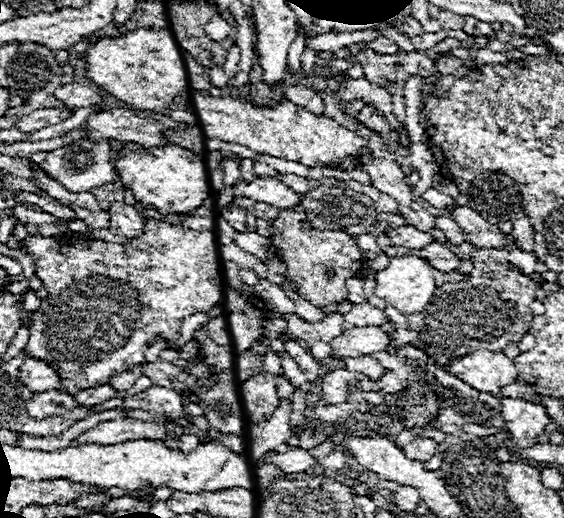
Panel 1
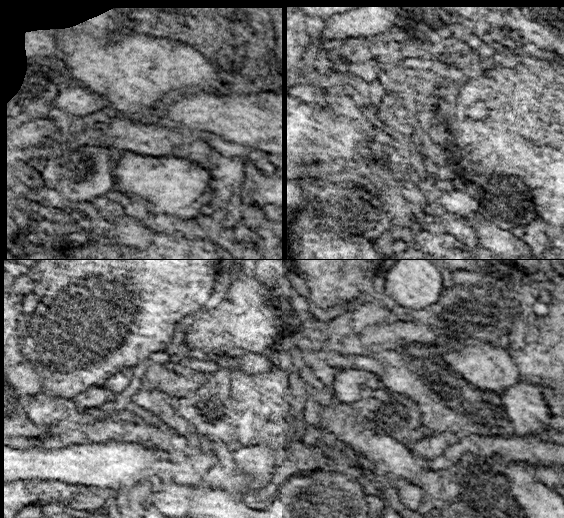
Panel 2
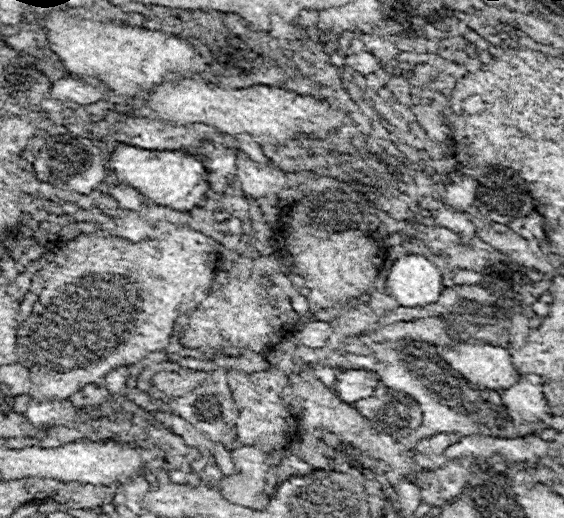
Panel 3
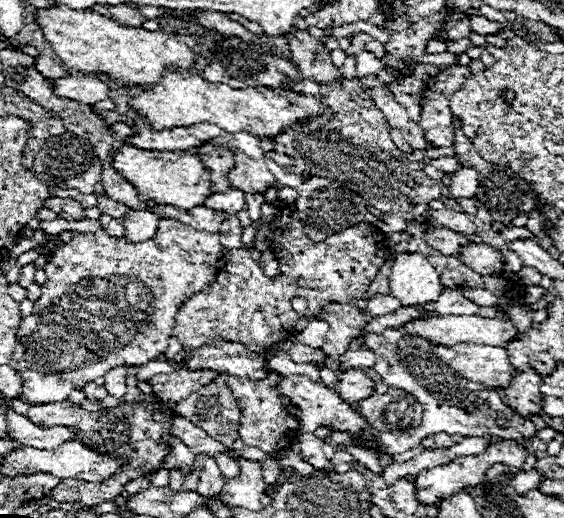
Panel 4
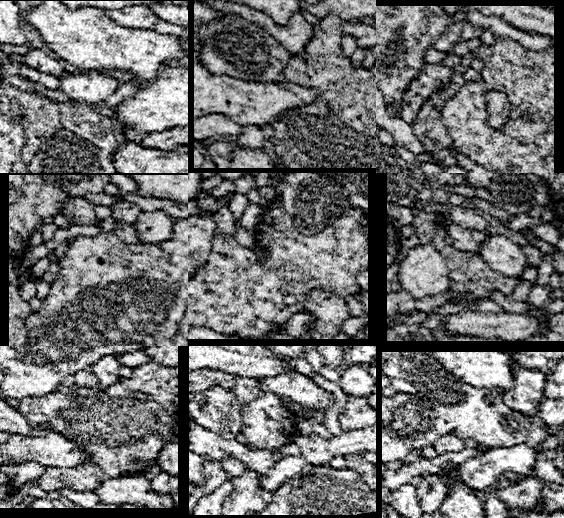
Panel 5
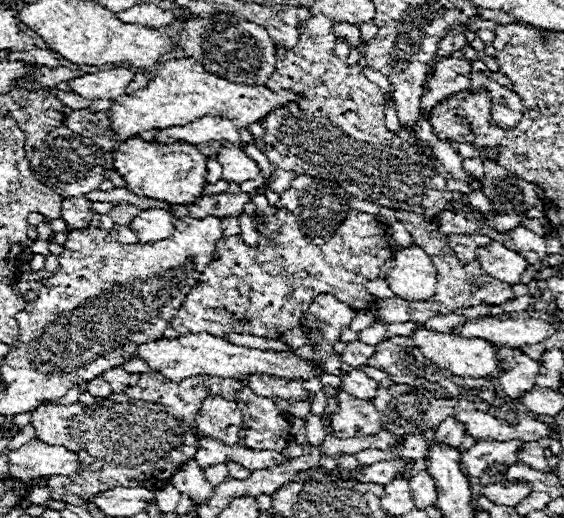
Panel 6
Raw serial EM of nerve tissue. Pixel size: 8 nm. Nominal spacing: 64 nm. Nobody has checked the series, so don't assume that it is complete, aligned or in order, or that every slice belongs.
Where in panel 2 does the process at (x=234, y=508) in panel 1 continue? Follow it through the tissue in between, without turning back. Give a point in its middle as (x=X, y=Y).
(x=319, y=510)

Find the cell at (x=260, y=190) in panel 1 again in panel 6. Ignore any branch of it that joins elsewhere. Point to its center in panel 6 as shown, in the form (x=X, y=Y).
(x=238, y=168)

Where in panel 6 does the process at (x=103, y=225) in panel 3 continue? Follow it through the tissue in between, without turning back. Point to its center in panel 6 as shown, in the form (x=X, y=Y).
(x=124, y=234)

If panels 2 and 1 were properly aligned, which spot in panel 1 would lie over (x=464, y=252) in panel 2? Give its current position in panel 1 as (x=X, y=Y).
(x=452, y=247)

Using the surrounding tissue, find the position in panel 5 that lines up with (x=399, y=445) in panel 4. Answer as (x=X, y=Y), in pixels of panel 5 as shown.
(x=405, y=451)

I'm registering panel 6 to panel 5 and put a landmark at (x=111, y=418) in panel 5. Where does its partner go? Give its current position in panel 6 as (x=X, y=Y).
(x=122, y=428)

